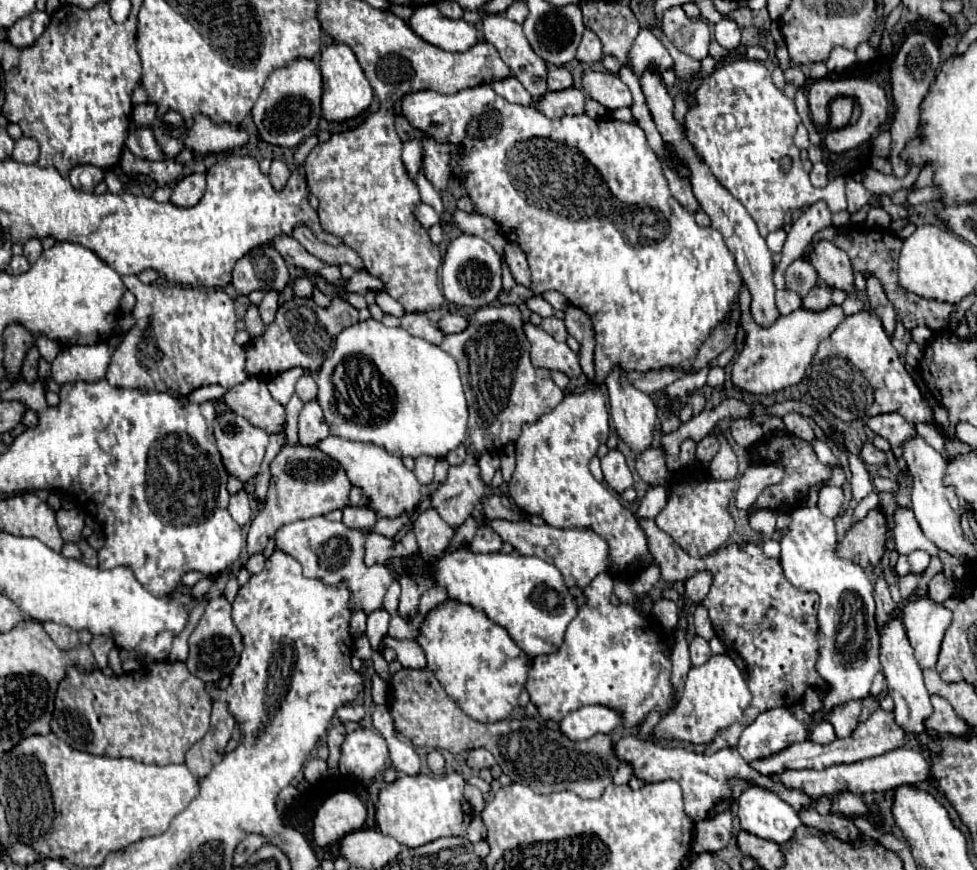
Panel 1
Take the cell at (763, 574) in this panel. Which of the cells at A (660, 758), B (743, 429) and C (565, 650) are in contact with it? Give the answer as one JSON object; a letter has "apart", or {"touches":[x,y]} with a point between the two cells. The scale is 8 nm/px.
{"A":{"touches":[719,750]},"B":"apart","C":{"touches":[658,569]}}

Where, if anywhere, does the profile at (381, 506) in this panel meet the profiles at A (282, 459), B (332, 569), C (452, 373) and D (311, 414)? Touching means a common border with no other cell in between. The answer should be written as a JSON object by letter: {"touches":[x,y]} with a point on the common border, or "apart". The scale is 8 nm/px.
{"A":{"touches":[338,462]},"B":{"touches":[395,517]},"C":{"touches":[367,442]},"D":{"touches":[322,441]}}

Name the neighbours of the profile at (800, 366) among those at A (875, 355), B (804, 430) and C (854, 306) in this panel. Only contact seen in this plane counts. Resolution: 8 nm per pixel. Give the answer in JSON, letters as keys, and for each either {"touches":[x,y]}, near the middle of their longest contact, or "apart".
{"A":{"touches":[819,344]},"B":"apart","C":{"touches":[843,310]}}

